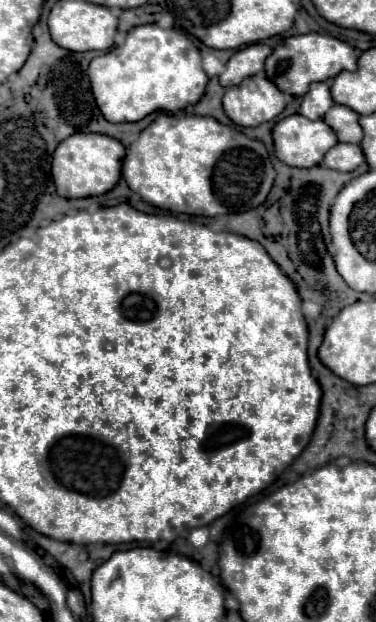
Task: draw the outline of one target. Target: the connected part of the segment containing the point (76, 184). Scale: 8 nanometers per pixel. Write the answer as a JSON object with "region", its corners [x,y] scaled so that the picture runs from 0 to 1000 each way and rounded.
{"region":[[[197,214],[170,223],[138,249],[138,291],[154,314],[176,320],[250,317],[287,310],[319,288],[319,265],[330,256],[330,233],[271,214]]]}

